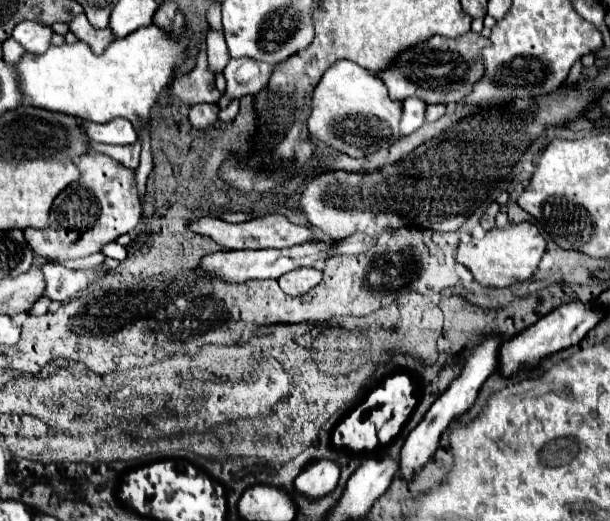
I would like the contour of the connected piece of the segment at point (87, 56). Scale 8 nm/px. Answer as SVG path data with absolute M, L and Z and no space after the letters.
M150 24L128 34L126 38L114 40L100 56L96 56L84 42L50 46L44 54L24 54L16 64L20 88L26 102L38 108L78 116L98 124L110 122L114 118L130 120L140 134L142 144L136 184L140 196L144 196L146 180L154 164L150 152L150 132L140 130L140 126L144 120L150 122L152 106L156 104L160 92L170 86L174 72L182 66L190 38L192 30L186 26L180 34L170 34L156 24Z

